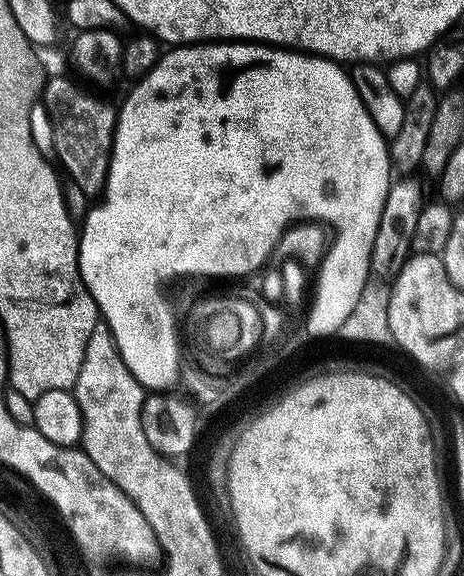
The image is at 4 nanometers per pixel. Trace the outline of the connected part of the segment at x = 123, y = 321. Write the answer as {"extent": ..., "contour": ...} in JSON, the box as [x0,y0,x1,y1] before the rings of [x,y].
{"extent":[78,41,392,391],"contour":[[[216,41],[167,48],[159,56],[156,67],[131,85],[134,86],[130,94],[116,109],[114,153],[110,157],[106,188],[97,202],[99,205],[87,212],[80,225],[78,266],[92,299],[96,299],[101,320],[106,322],[128,371],[132,371],[143,390],[166,391],[171,388],[169,385],[177,386],[180,381],[180,358],[174,354],[174,341],[179,335],[166,337],[166,305],[162,305],[162,297],[158,297],[158,277],[162,277],[162,273],[178,273],[178,269],[187,269],[192,275],[204,275],[208,271],[217,271],[221,275],[238,273],[238,269],[250,269],[250,265],[258,265],[258,261],[262,261],[262,253],[270,249],[274,237],[278,237],[278,229],[286,221],[315,217],[318,221],[327,221],[338,232],[338,238],[335,241],[333,238],[328,245],[330,261],[326,261],[324,279],[328,286],[329,304],[334,304],[330,309],[330,325],[334,331],[341,330],[348,315],[352,315],[356,299],[360,299],[360,291],[364,289],[370,270],[372,243],[376,243],[376,227],[380,227],[384,199],[390,194],[392,184],[387,138],[372,121],[372,115],[368,115],[368,107],[364,107],[349,72],[339,62],[312,53],[253,41]]]}

